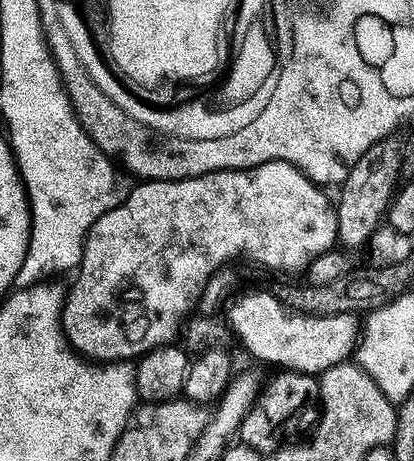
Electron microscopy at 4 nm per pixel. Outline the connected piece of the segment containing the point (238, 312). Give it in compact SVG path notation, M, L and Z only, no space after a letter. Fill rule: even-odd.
M270 291L253 292L233 300L228 310L227 322L234 337L236 334L253 357L275 368L319 376L325 369L344 363L358 343L359 321L354 313L325 316L297 313Z

